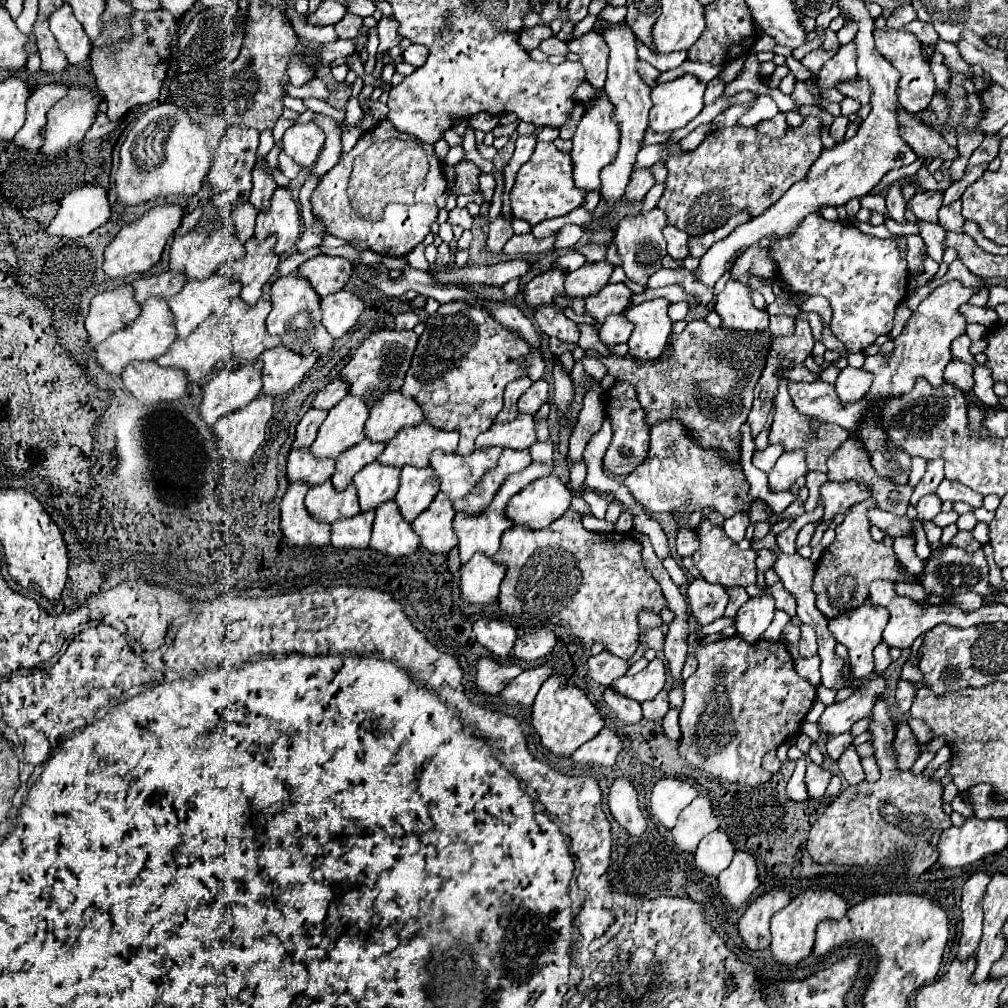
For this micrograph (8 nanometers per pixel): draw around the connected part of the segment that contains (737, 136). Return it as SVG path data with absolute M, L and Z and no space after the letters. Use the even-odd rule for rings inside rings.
M806 117L800 127L790 127L786 131L786 137L782 139L770 139L770 137L758 137L756 127L726 127L712 131L702 145L676 159L668 159L668 177L666 177L666 191L660 197L658 207L666 209L668 223L686 231L690 237L708 233L716 229L718 225L724 225L732 213L738 213L740 209L746 209L748 213L764 213L790 185L796 181L802 181L806 177L810 165L820 157L822 143L820 143L820 119L818 117Z

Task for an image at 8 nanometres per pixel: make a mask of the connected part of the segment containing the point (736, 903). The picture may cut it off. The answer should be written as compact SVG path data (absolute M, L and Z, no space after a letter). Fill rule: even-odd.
M736 851L732 863L718 875L720 881L720 893L722 897L734 907L740 909L748 903L758 881L758 863L750 853Z

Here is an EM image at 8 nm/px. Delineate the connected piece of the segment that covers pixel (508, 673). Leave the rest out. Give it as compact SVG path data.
M482 657L478 661L476 685L490 695L498 695L512 679L516 679L524 667L518 661L494 661L490 657Z

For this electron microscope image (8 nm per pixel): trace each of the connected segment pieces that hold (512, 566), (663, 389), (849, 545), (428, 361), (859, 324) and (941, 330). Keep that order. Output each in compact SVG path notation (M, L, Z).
M566 511L544 529L530 529L526 525L510 527L502 535L500 549L494 557L508 565L498 597L500 609L506 615L518 615L532 627L570 627L584 645L604 643L610 653L622 659L630 659L638 647L638 613L652 611L660 615L660 611L668 607L660 585L654 583L654 577L642 567L642 545L620 533L586 531L582 515L576 511Z
M694 319L682 333L668 337L670 353L664 359L642 363L626 353L624 357L608 355L602 363L614 379L636 385L638 401L646 409L650 425L678 417L692 429L694 439L702 447L724 449L730 453L730 461L738 461L740 425L752 409L752 391L764 371L770 343L772 333L768 331L712 329L704 319Z
M866 499L856 503L846 513L844 521L836 525L836 539L826 549L822 559L816 565L814 577L814 593L816 593L816 607L826 615L826 619L834 619L846 609L854 609L868 597L868 587L874 579L890 579L900 581L900 561L892 549L892 539L884 539L876 543L870 537L870 519L868 511L876 509L874 499Z
M466 301L440 305L424 325L426 329L418 339L402 393L420 403L430 423L444 429L458 429L460 445L456 453L470 455L476 437L484 433L500 413L508 381L526 375L526 371L520 369L520 359L530 347L520 335L498 323L486 307Z
M810 213L792 235L774 245L778 277L792 293L824 295L834 311L832 333L850 353L872 345L878 335L892 331L894 311L906 297L908 265L894 239L878 239L840 221L826 221L820 213Z
M946 281L944 285L936 287L912 313L910 321L904 325L900 337L894 339L892 357L886 361L882 355L866 357L864 369L874 373L874 383L866 393L866 399L880 399L884 395L902 395L914 387L916 377L924 377L930 385L942 385L944 367L952 361L950 343L964 335L966 319L960 313L960 305L968 303L968 299L978 293L982 287L964 287L960 281Z

